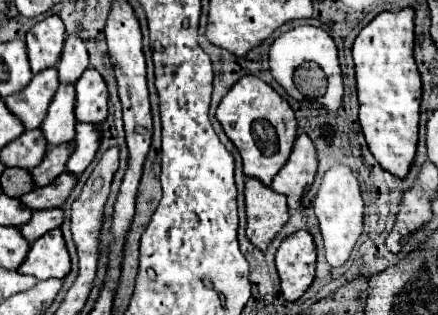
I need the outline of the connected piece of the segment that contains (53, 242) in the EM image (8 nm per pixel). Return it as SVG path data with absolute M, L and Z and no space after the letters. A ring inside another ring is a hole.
M54 229L40 237L28 251L28 257L18 267L20 273L34 275L36 279L58 277L64 279L70 273L70 255L60 229Z

